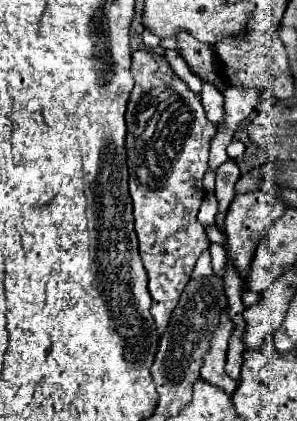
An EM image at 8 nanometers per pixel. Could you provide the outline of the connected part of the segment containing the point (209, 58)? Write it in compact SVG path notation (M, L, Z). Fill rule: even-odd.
M180 30L180 34L174 36L182 58L186 60L186 64L190 66L190 70L200 76L202 80L206 80L208 84L216 84L218 74L214 70L214 52L210 46L204 46L204 42L196 42L196 38L192 38L188 34L188 30Z

